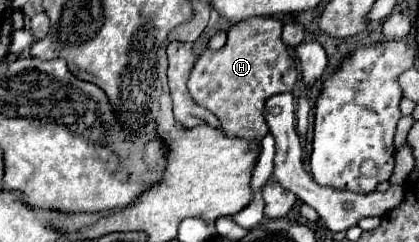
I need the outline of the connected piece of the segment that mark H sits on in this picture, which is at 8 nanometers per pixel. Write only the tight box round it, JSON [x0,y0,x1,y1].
[189,16,297,140]

